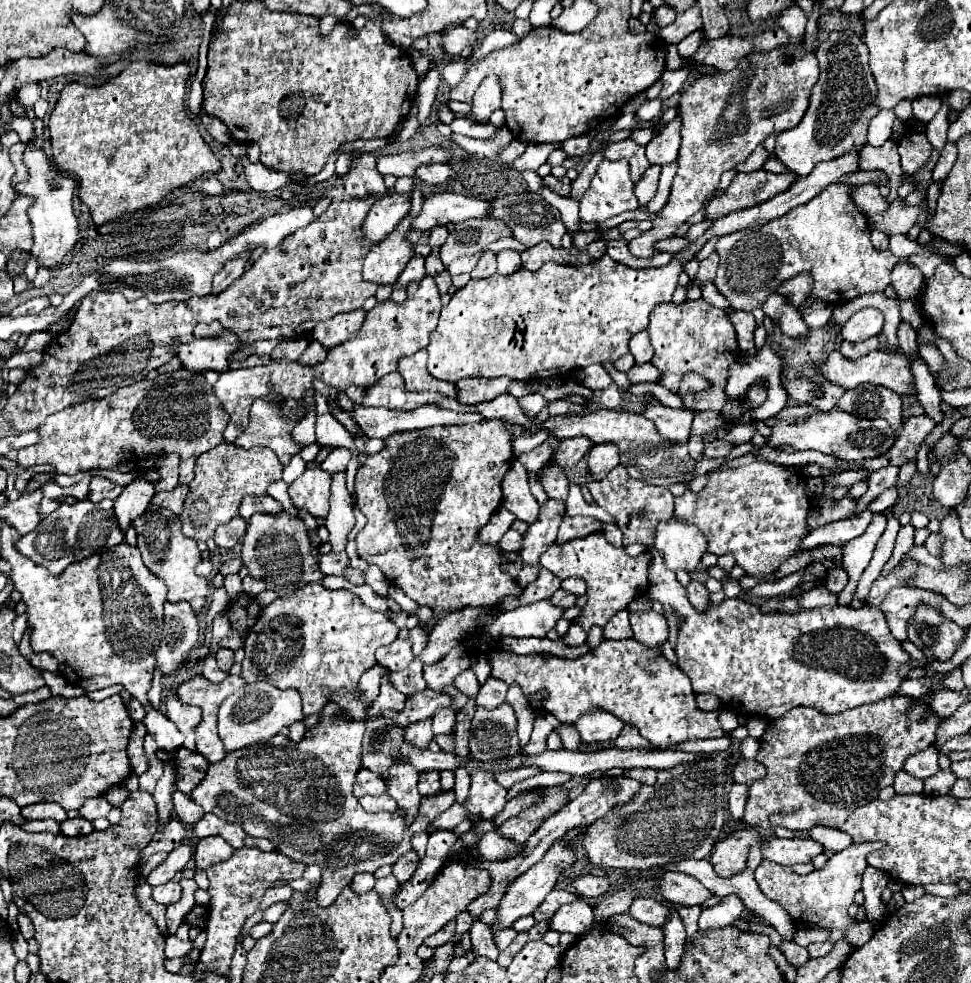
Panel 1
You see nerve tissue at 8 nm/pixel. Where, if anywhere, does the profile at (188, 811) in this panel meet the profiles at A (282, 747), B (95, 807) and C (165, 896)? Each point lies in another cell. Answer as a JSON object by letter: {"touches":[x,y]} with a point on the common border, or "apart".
{"A":{"touches":[197,803]},"B":"apart","C":"apart"}

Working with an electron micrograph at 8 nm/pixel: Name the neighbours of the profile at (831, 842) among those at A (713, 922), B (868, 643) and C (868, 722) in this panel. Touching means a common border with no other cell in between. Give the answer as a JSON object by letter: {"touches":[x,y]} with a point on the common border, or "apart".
{"A":"apart","B":"apart","C":{"touches":[825,826]}}

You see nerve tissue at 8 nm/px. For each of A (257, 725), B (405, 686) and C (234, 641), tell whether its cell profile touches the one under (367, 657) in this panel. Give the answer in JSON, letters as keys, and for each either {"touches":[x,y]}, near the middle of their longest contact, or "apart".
{"A":{"touches":[282,688]},"B":"apart","C":{"touches":[252,628]}}

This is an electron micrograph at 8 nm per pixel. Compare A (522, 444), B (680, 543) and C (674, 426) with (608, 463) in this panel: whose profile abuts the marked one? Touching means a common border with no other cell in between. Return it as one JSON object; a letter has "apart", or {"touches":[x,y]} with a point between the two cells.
{"A":"apart","B":"apart","C":"apart"}

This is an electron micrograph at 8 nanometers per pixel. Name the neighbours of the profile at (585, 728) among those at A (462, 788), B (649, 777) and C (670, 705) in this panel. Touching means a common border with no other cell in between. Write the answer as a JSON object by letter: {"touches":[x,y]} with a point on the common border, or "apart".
{"A":"apart","B":"apart","C":{"touches":[602,709]}}

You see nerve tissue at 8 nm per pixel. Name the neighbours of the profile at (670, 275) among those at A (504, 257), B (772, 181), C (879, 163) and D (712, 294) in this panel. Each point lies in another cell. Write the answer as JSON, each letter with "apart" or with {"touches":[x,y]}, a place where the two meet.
{"A":{"touches":[509,273]},"B":{"touches":[760,202]},"C":{"touches":[857,160]},"D":"apart"}

